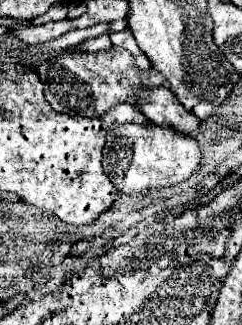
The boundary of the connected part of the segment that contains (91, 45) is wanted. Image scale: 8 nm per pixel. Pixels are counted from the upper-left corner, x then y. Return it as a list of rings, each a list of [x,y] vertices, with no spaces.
[[[101,34],[101,36],[97,36],[97,38],[91,38],[91,40],[85,40],[85,42],[81,42],[81,44],[77,44],[77,46],[73,46],[73,48],[69,48],[69,50],[65,50],[65,52],[103,52],[103,50],[109,50],[113,44],[111,44],[111,38],[109,38],[109,34]]]

